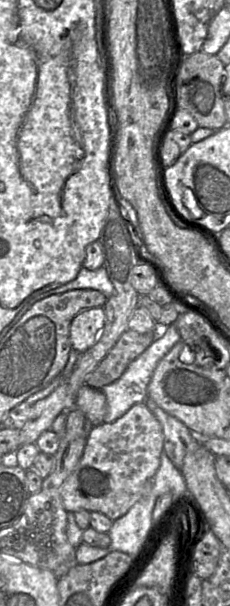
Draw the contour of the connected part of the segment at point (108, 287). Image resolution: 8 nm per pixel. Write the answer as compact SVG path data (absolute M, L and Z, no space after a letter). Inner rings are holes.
M82 266L78 275L72 281L42 294L42 298L62 294L75 289L95 289L102 292L107 298L114 293L114 286L110 281L105 268L89 270Z

